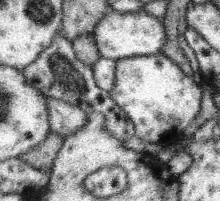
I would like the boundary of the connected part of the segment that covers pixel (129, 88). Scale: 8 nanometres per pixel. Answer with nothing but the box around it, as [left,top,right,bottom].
[110,53,203,144]

